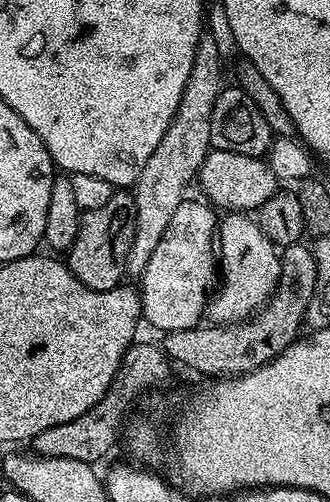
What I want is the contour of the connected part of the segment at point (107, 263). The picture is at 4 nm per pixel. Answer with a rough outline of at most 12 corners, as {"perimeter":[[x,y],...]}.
{"perimeter":[[136,201],[83,212],[68,268],[95,291],[125,282]]}

